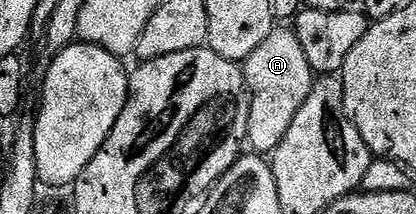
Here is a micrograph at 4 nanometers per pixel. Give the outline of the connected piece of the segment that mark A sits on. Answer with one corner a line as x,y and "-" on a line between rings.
273,28
270,36
266,36
266,40
262,40
262,44
258,44
258,48
254,48
254,52
250,52
250,56
244,59
242,69
248,85
248,95
252,97
247,145
255,153
268,156
278,148
278,144
282,144
282,136
286,136
290,124
294,124
298,108
306,104
314,72
310,68
310,60
306,60
306,52
302,52
302,44
298,44
295,29
292,28

